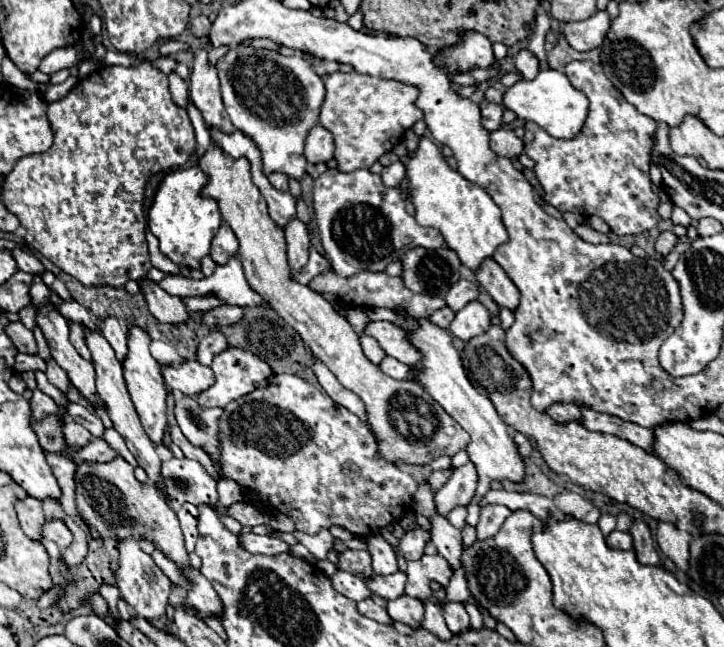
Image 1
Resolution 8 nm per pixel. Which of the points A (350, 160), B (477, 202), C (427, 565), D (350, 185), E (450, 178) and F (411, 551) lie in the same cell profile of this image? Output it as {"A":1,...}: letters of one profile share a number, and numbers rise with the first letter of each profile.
{"A":1,"B":2,"C":3,"D":4,"E":2,"F":5}

